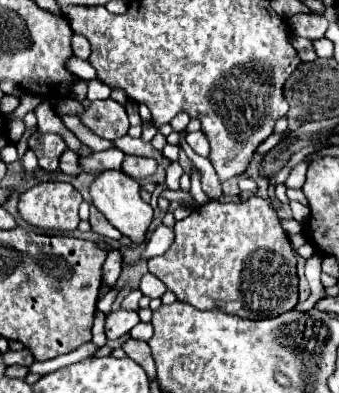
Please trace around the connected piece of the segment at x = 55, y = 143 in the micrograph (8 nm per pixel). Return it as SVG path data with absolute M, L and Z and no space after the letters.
M28 128L18 144L16 149L18 152L18 159L22 160L22 156L28 150L34 150L34 154L38 159L38 166L44 170L44 172L56 172L58 170L58 162L60 162L60 156L66 152L66 142L60 134L46 134L46 132L36 132L34 128Z

